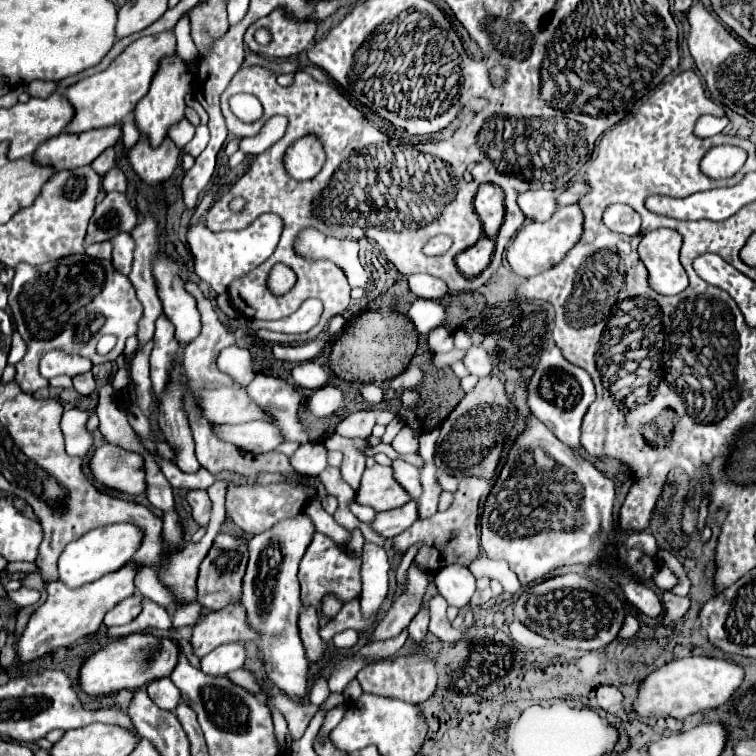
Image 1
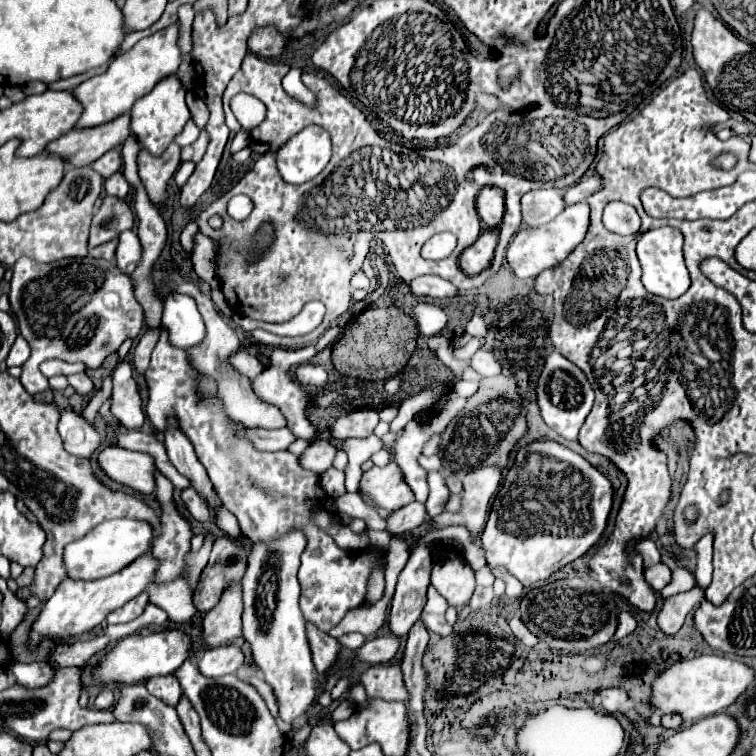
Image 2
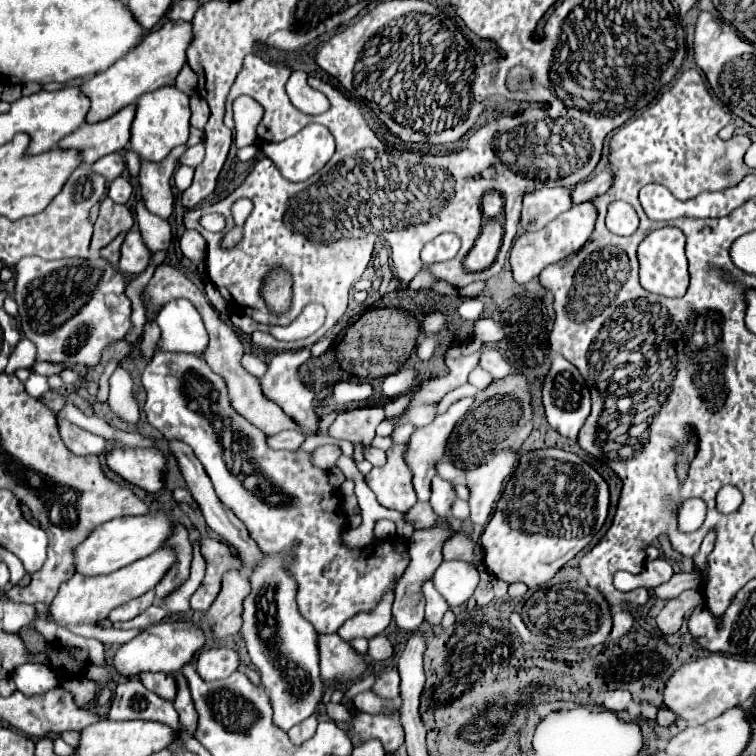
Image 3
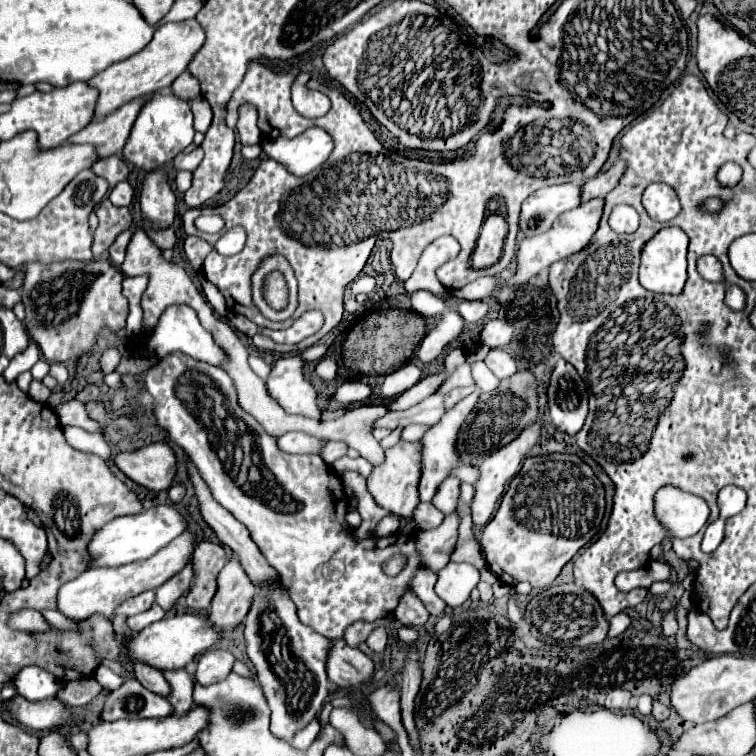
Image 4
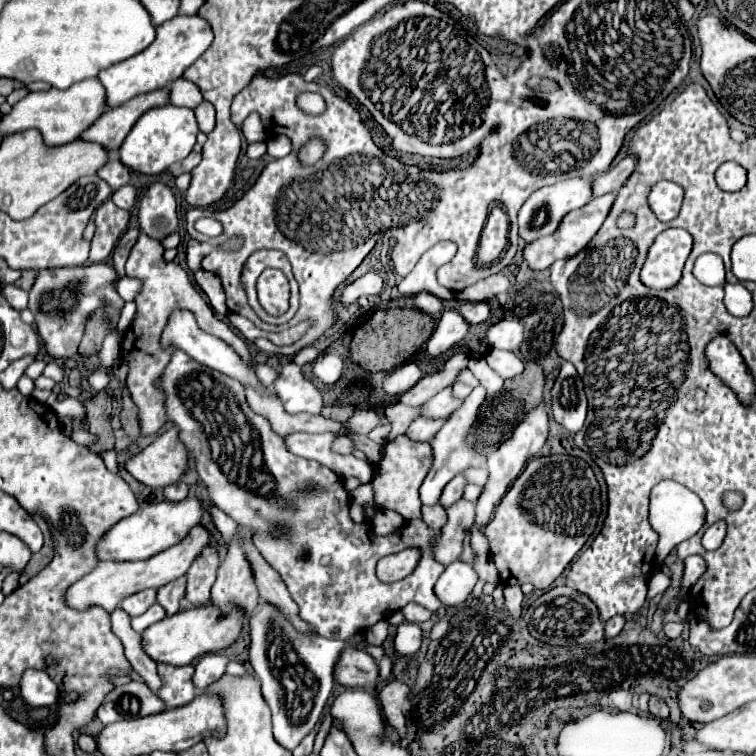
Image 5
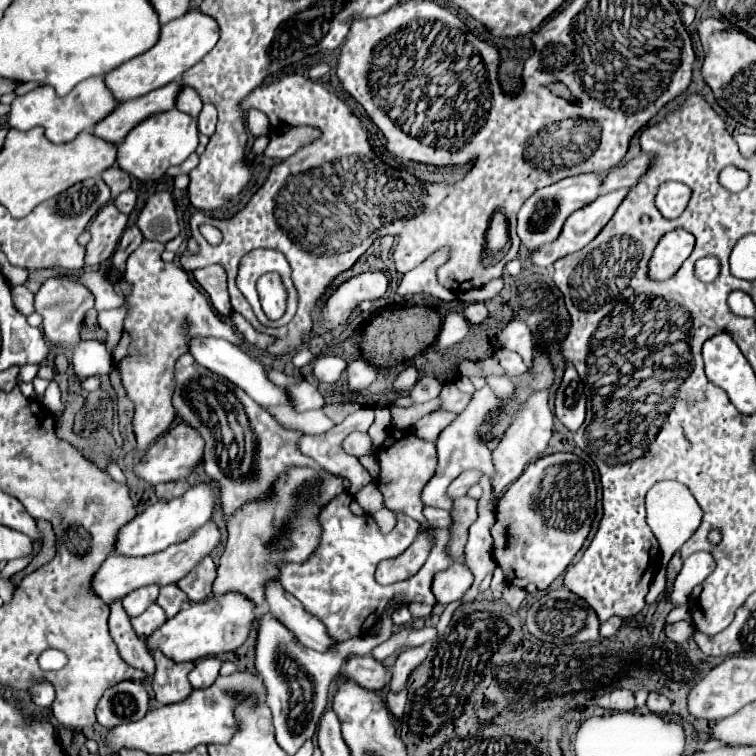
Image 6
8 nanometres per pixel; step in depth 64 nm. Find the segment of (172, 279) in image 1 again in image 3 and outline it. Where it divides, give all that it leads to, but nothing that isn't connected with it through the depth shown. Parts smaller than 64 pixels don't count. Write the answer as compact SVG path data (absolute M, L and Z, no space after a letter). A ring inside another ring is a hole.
M172 300L168 302L156 316L156 324L160 326L160 340L156 348L164 348L164 352L188 352L196 356L204 356L208 348L208 332L202 324L198 310L190 304L190 300Z

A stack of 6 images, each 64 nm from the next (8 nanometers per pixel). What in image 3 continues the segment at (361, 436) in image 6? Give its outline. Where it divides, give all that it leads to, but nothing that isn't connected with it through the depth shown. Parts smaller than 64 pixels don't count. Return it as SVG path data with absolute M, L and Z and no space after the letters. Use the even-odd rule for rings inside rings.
M334 444L320 446L320 448L316 448L316 450L312 452L314 464L320 466L320 468L326 468L326 470L334 468L334 466L336 466L336 460L338 460L340 456L342 456L342 450L340 450L340 446L334 446Z

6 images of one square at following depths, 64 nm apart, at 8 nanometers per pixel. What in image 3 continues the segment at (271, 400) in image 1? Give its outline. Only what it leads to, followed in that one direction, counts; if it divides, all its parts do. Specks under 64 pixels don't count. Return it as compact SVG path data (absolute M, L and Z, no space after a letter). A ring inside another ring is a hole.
M304 348L304 350L296 350L296 352L280 352L272 358L270 366L268 366L268 372L260 378L260 384L262 384L262 392L266 398L270 398L272 402L276 402L288 416L292 416L300 430L304 434L308 432L316 432L318 430L318 416L314 412L314 390L308 388L300 376L298 376L298 368L310 358L310 350Z

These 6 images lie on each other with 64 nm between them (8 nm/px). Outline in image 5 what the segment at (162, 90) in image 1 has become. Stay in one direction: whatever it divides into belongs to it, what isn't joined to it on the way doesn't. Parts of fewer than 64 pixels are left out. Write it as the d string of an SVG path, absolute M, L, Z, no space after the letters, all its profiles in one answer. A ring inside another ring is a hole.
M174 104L152 108L138 120L138 124L130 130L124 144L120 146L118 150L120 162L138 174L158 176L170 164L184 160L192 152L196 144L196 134L198 134L198 124L196 124L196 116L192 110L178 108Z

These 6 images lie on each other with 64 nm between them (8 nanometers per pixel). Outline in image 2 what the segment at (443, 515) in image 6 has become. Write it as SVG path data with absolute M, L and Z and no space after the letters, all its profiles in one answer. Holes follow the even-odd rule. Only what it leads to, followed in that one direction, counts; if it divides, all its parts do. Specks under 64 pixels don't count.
M412 502L406 508L396 510L390 518L388 518L388 532L392 536L402 536L402 534L410 534L412 530L424 526L426 522L430 522L426 506L422 502Z

